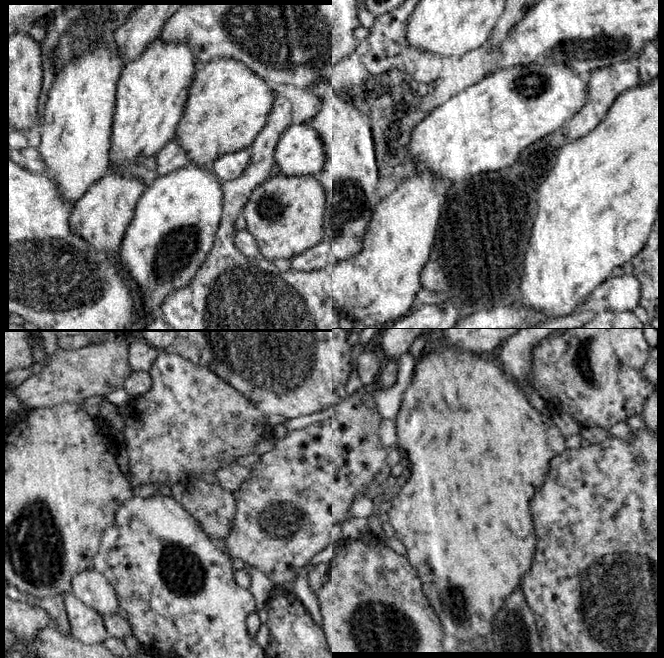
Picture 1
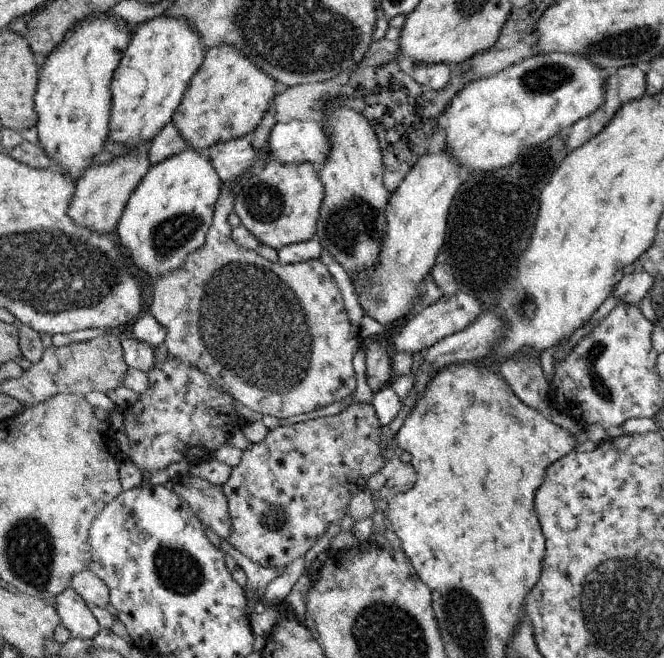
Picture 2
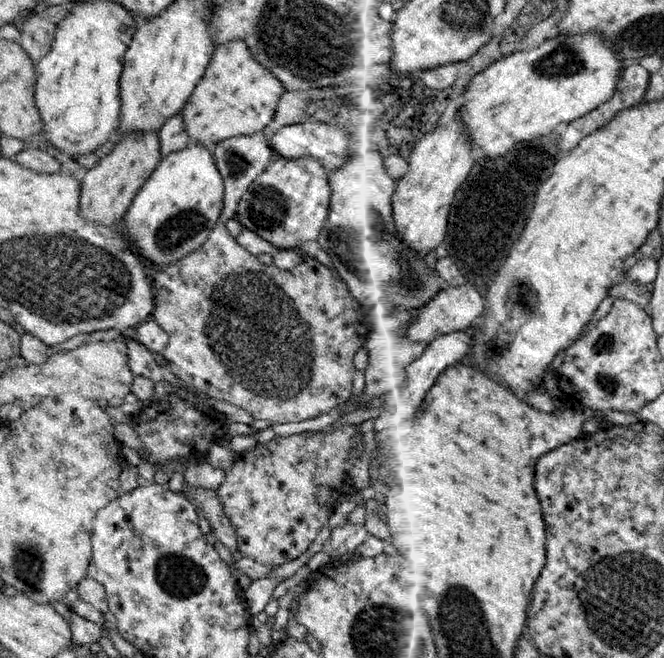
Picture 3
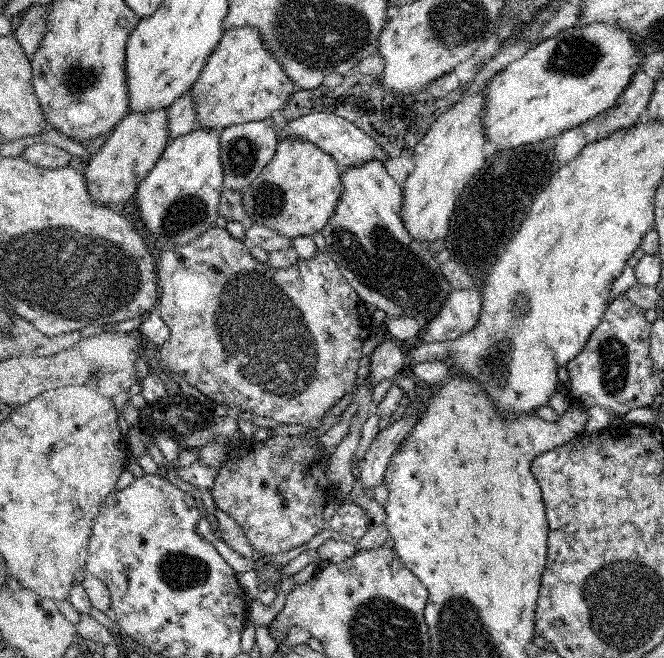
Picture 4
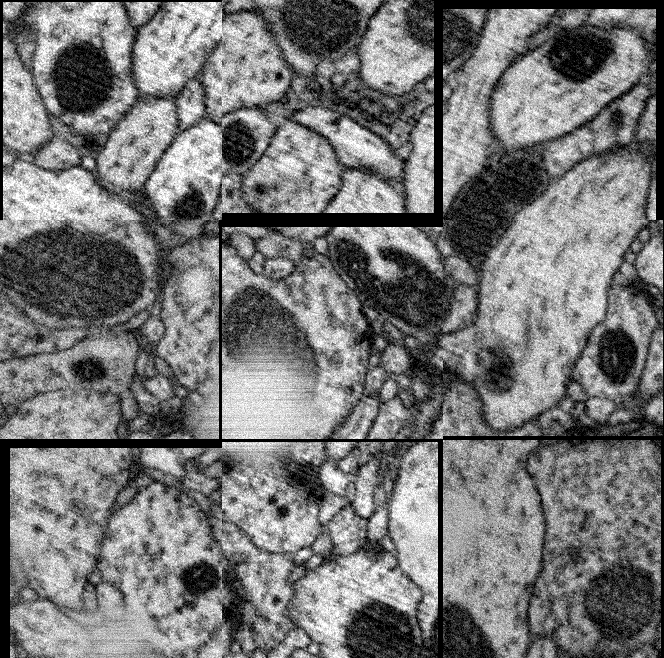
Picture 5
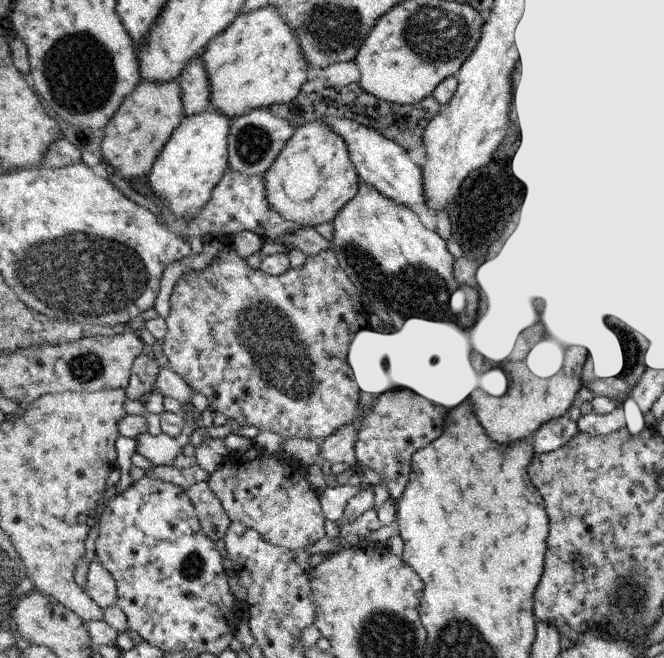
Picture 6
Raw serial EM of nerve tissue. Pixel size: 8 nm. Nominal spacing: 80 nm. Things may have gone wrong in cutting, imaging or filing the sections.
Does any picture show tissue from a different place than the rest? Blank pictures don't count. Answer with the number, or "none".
none

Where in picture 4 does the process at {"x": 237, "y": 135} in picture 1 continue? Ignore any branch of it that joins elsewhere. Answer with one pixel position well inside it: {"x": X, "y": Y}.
{"x": 243, "y": 83}

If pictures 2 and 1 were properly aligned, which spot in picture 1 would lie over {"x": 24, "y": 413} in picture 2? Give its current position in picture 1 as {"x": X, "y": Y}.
{"x": 29, "y": 415}

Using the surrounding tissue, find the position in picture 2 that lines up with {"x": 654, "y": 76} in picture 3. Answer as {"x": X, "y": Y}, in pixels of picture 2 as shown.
{"x": 654, "y": 81}

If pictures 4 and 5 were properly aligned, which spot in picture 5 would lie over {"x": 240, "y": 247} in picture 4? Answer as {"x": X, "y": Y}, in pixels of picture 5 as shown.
{"x": 241, "y": 255}

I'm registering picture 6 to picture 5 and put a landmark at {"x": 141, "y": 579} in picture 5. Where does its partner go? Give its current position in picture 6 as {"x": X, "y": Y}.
{"x": 131, "y": 570}

